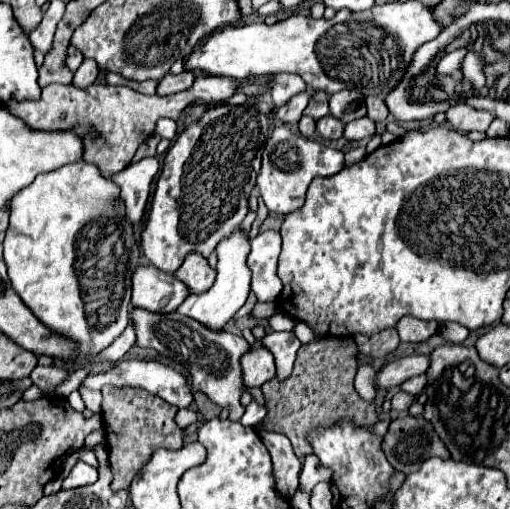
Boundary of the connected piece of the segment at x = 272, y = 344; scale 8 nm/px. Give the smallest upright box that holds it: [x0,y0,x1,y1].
[262,332,300,380]

